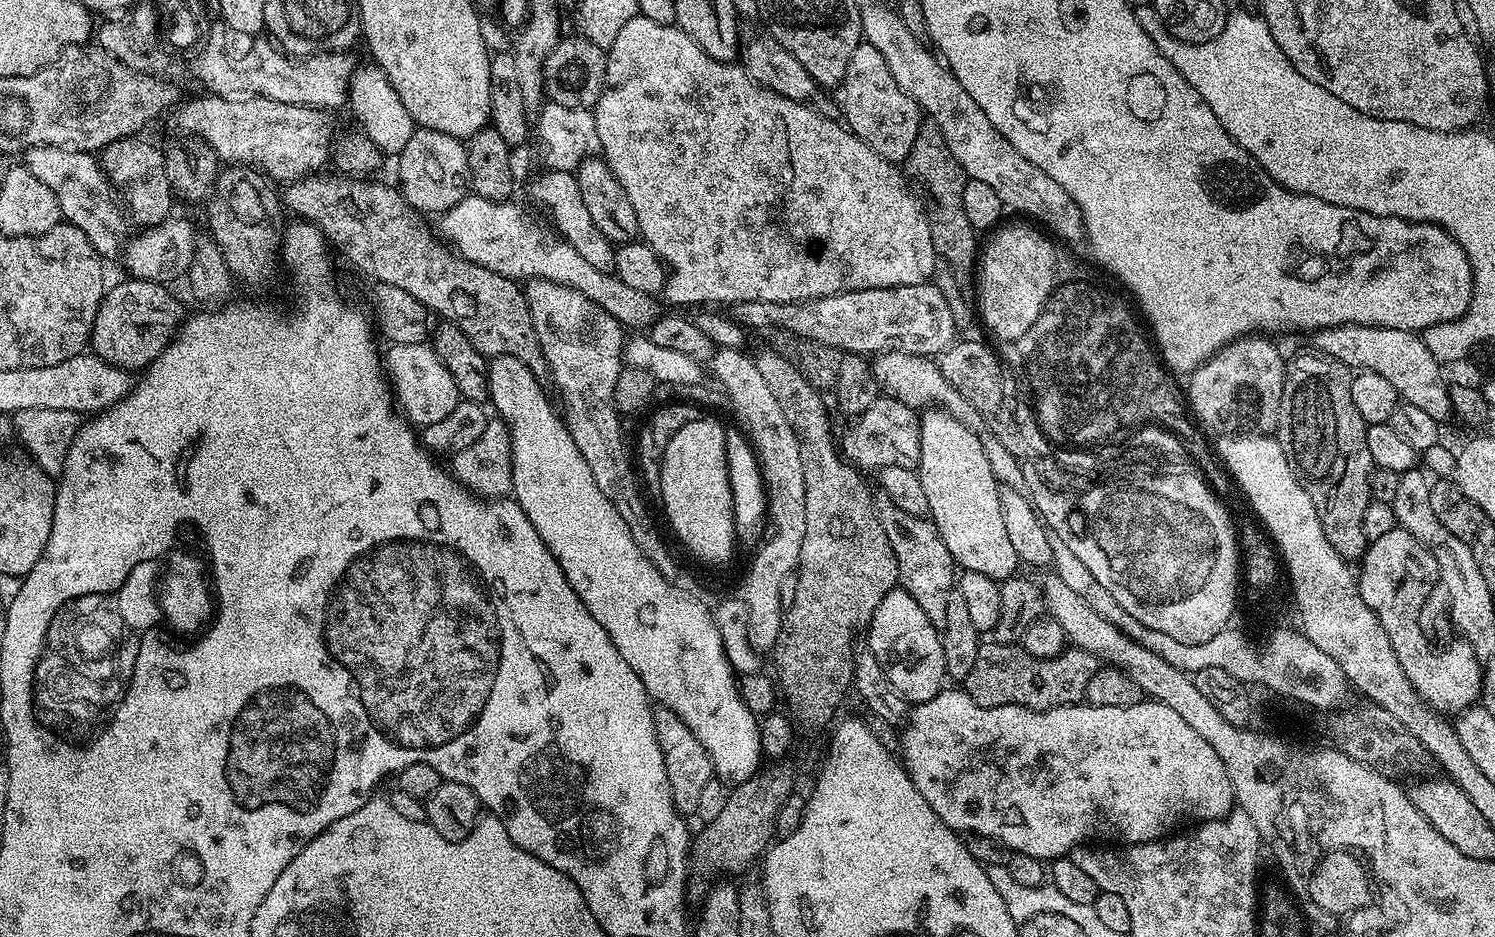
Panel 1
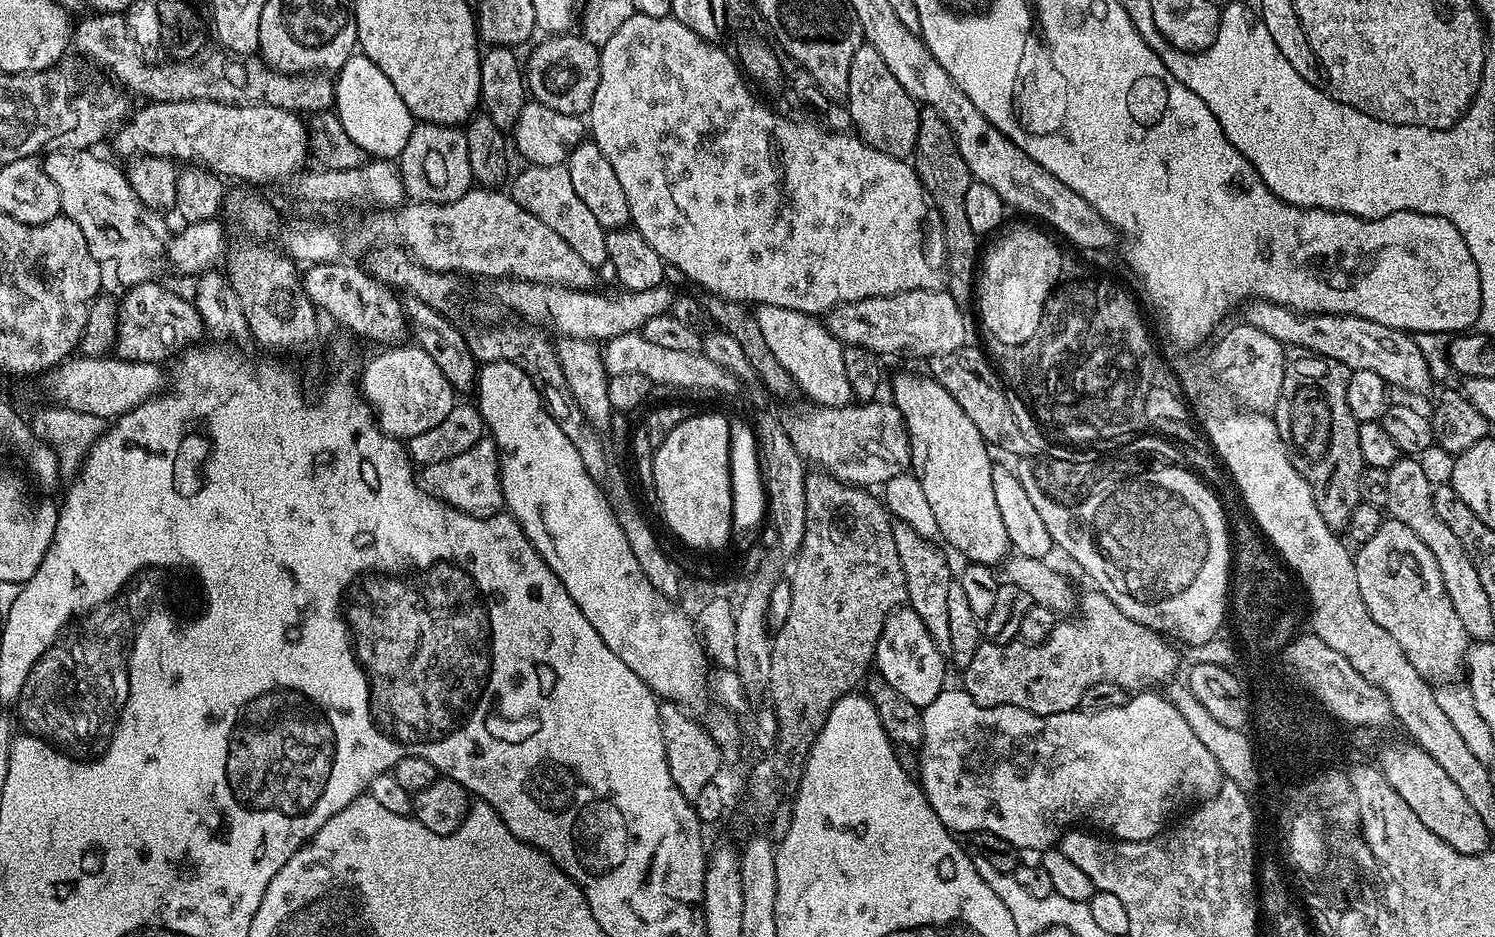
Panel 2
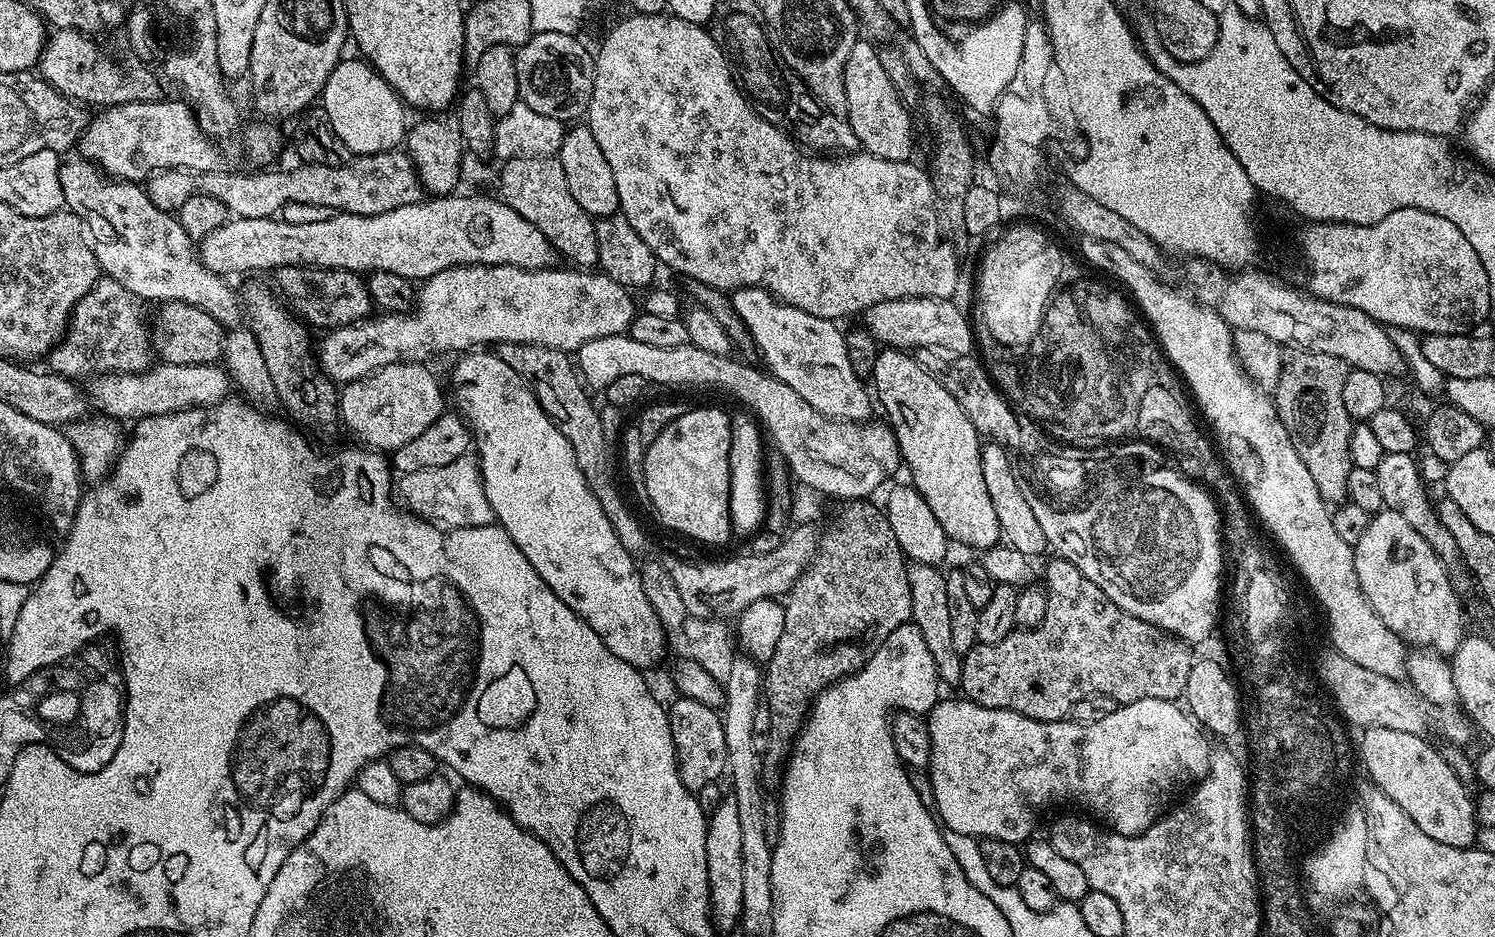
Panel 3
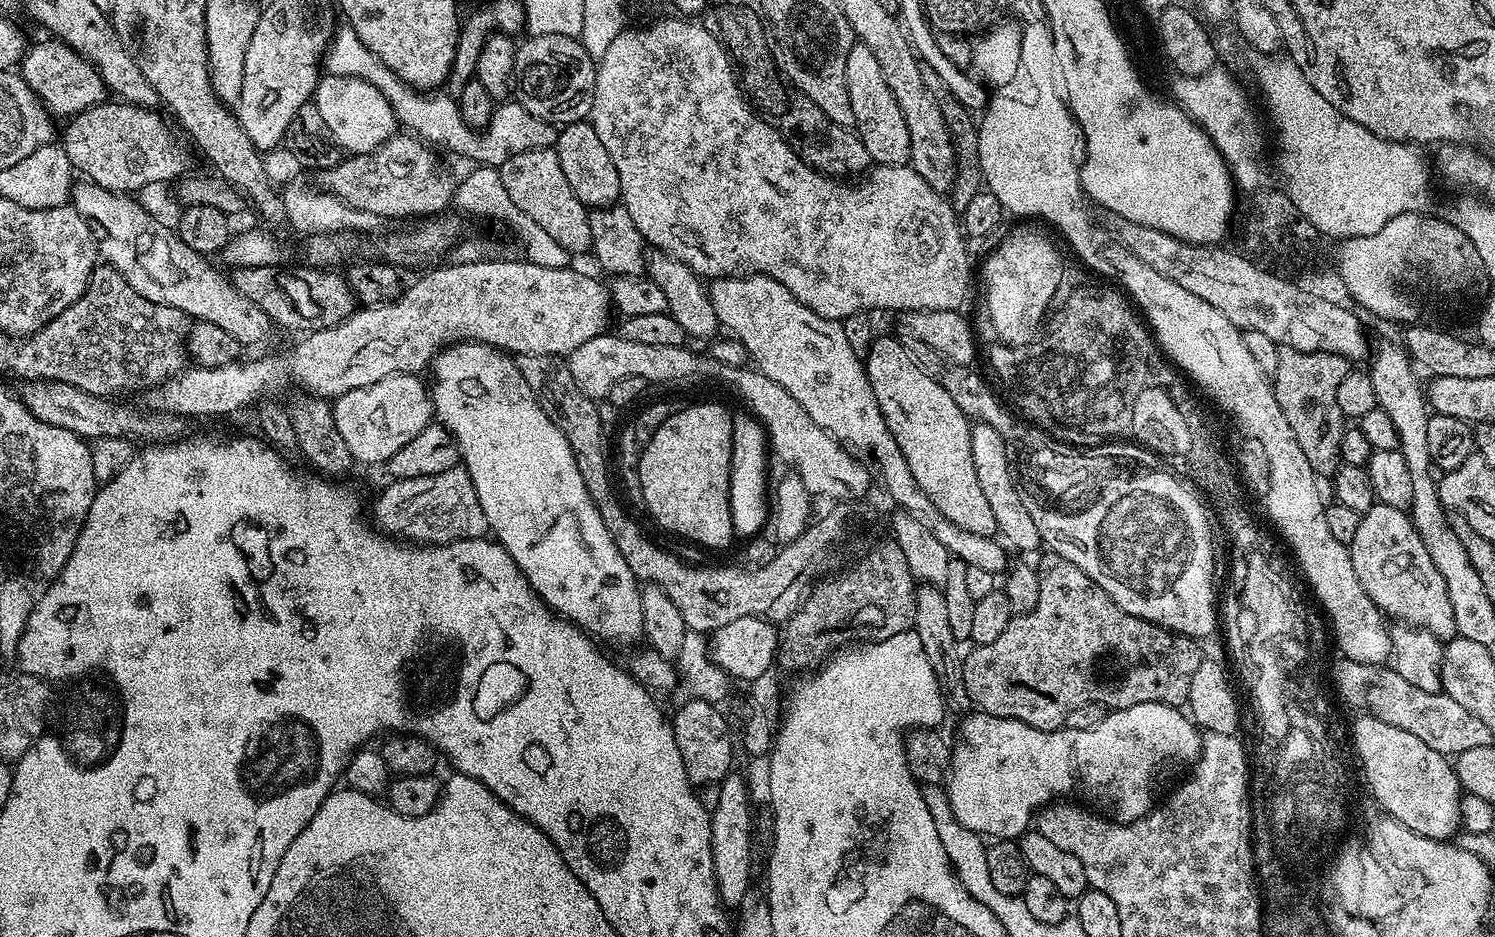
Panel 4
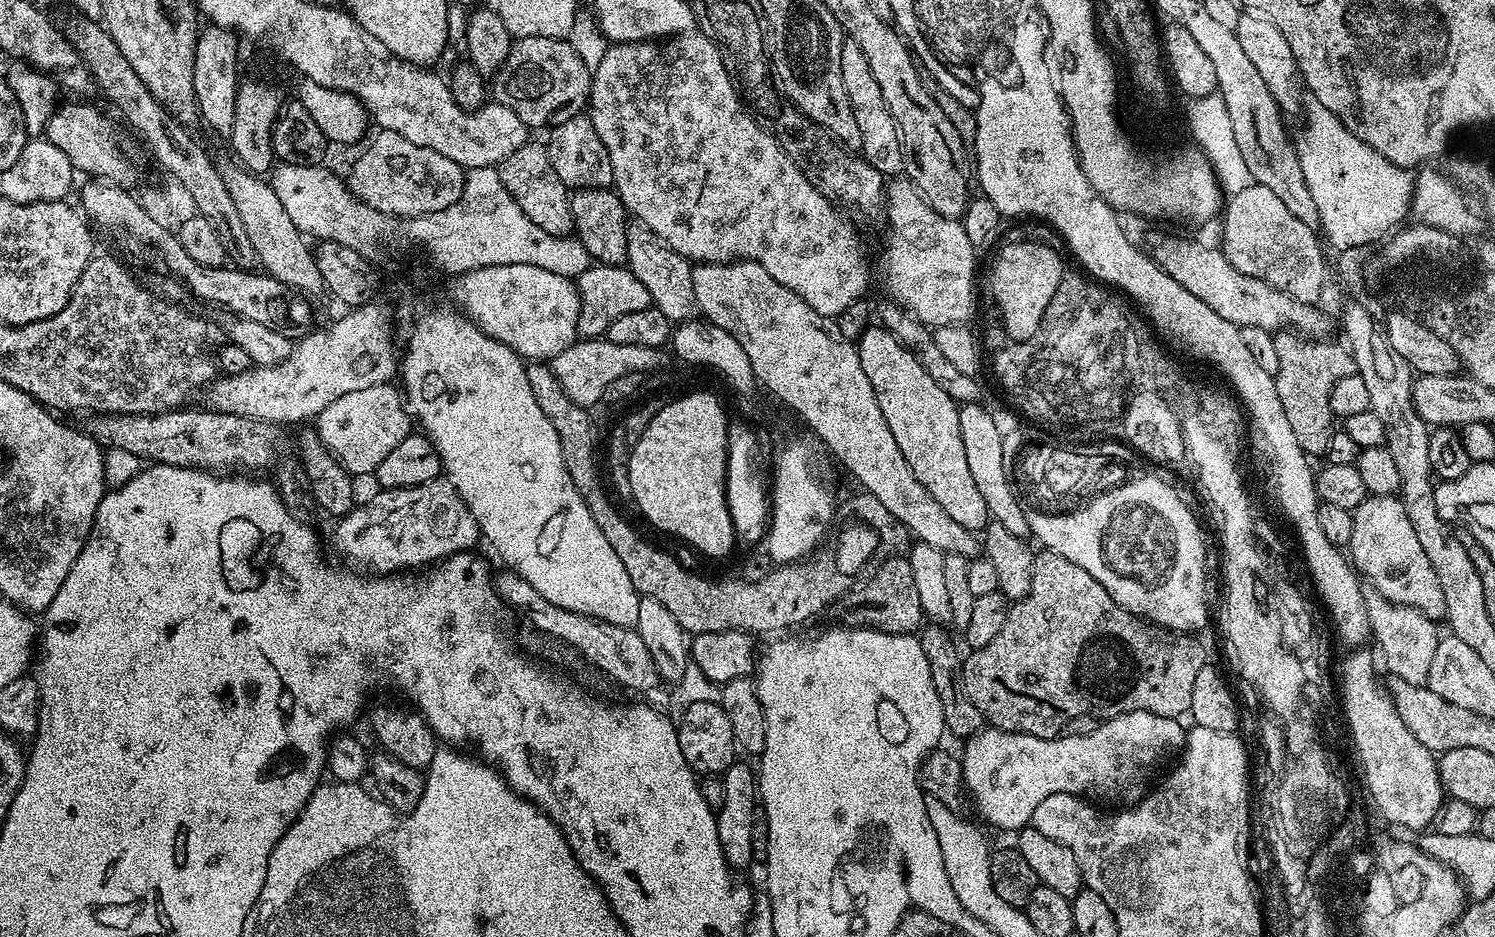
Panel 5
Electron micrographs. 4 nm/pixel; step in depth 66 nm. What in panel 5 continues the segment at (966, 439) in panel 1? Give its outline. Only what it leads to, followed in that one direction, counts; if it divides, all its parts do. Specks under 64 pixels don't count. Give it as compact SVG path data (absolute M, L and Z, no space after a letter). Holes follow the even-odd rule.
M870 326L858 337L856 344L862 370L874 386L874 398L878 398L878 407L886 417L886 426L902 450L902 458L910 462L914 478L930 490L934 502L958 522L968 532L983 533L990 523L988 507L982 498L974 478L970 475L970 466L966 463L966 450L962 447L962 429L958 427L960 410L955 400L926 374L922 362L894 338L882 326Z

